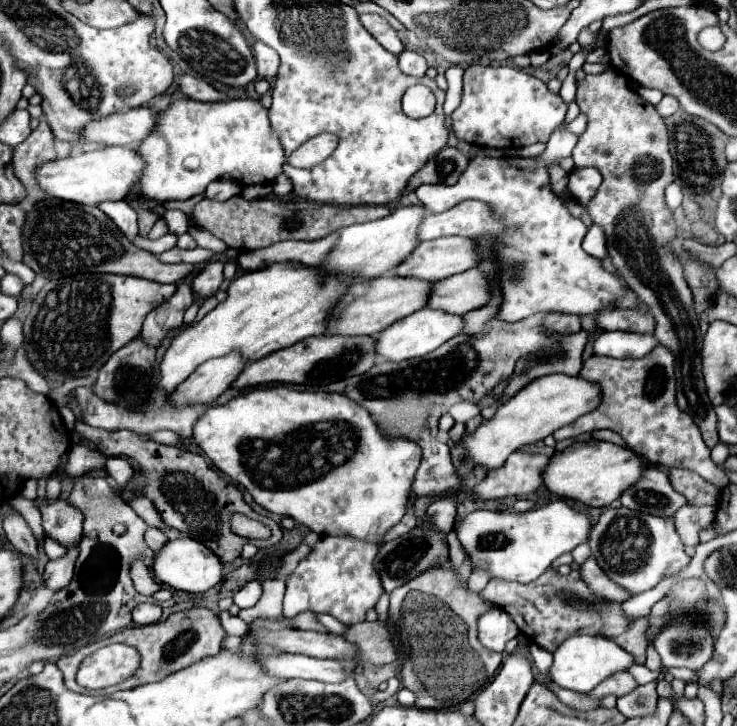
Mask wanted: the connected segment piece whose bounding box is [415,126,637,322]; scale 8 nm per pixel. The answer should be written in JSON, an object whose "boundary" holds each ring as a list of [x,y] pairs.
{"boundary":[[[561,126],[551,134],[545,152],[537,158],[509,160],[477,156],[471,158],[457,184],[423,184],[415,190],[419,202],[429,212],[445,212],[457,202],[471,198],[489,204],[493,214],[497,214],[497,218],[509,226],[509,230],[495,234],[497,282],[503,294],[495,316],[497,320],[519,322],[537,312],[595,314],[609,304],[633,306],[633,302],[637,302],[633,290],[627,290],[615,274],[603,268],[599,258],[581,248],[587,226],[573,218],[563,200],[551,190],[549,166],[569,158],[575,142],[577,136],[565,132]]]}

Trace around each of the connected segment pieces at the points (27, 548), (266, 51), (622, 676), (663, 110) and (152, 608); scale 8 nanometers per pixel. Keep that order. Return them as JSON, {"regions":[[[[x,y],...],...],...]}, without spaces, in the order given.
{"regions":[[[[7,516],[3,520],[3,528],[5,528],[5,534],[7,534],[7,540],[13,544],[13,550],[25,554],[25,556],[31,556],[31,558],[37,558],[39,556],[39,550],[37,550],[37,540],[33,538],[27,522],[23,520],[23,516]]],[[[255,42],[253,52],[255,52],[259,78],[273,78],[277,74],[277,68],[279,68],[279,54],[263,42]]],[[[615,672],[609,678],[605,678],[605,682],[601,682],[593,692],[589,692],[589,696],[591,698],[603,698],[607,694],[623,696],[623,694],[629,694],[635,686],[637,686],[637,682],[633,680],[633,676],[629,672]]],[[[663,96],[663,100],[659,102],[659,106],[657,106],[657,112],[663,116],[663,118],[667,118],[667,116],[671,116],[671,114],[675,114],[679,110],[679,102],[677,102],[677,98],[673,98],[673,96]]],[[[145,602],[133,610],[133,622],[135,624],[153,624],[161,618],[161,606],[153,602]]]]}

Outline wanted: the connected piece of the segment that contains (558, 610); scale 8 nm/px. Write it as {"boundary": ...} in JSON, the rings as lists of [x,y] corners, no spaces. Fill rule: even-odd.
{"boundary":[[[547,568],[547,570],[545,570],[535,582],[531,582],[531,584],[517,584],[517,582],[489,582],[489,584],[483,588],[481,598],[483,598],[483,602],[493,604],[493,606],[499,606],[499,608],[505,608],[507,604],[509,604],[511,608],[517,608],[517,606],[521,604],[523,610],[521,610],[519,614],[515,614],[515,616],[519,616],[517,622],[523,622],[521,634],[523,634],[529,642],[535,642],[535,644],[539,644],[541,648],[549,650],[549,652],[553,652],[555,646],[559,646],[565,638],[569,638],[569,636],[573,636],[573,634],[599,634],[599,636],[605,636],[605,638],[609,638],[609,640],[615,640],[625,652],[629,652],[629,654],[637,660],[637,664],[645,664],[649,616],[645,616],[645,618],[637,618],[637,620],[627,618],[627,616],[623,614],[619,602],[607,602],[603,596],[595,594],[595,592],[593,592],[593,590],[581,580],[579,572],[573,572],[573,570],[571,570],[567,576],[561,576],[557,570]],[[565,598],[567,598],[567,600],[579,600],[579,602],[585,602],[585,608],[577,608],[577,604],[569,604],[569,602],[565,602]]]}

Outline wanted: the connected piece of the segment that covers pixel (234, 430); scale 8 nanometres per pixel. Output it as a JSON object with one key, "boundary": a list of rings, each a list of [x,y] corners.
{"boundary":[[[287,386],[255,388],[225,406],[211,406],[197,420],[193,440],[215,468],[241,484],[267,512],[291,516],[317,534],[349,534],[369,542],[379,540],[403,518],[413,474],[421,460],[421,448],[415,442],[385,438],[369,412],[345,394],[293,390]]]}

